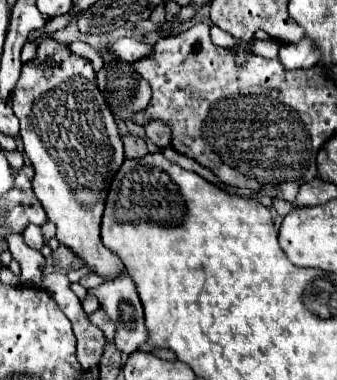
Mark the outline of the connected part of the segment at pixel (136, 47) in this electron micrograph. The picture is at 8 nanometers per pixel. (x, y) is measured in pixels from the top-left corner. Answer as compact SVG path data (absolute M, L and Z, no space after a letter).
M120 38L112 44L112 52L126 62L136 62L150 56L154 52L154 46L136 38Z

